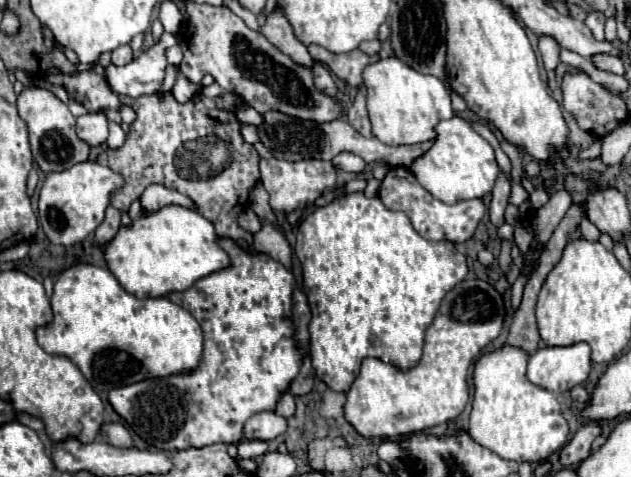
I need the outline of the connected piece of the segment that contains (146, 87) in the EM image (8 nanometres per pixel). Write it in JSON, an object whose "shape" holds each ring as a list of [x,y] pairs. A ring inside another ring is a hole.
{"shape":[[[163,32],[153,48],[145,50],[139,58],[133,58],[129,64],[125,66],[109,64],[103,72],[103,78],[107,80],[109,88],[115,94],[125,94],[133,98],[155,94],[163,86],[163,76],[167,66],[165,50],[175,42],[177,36]]]}

